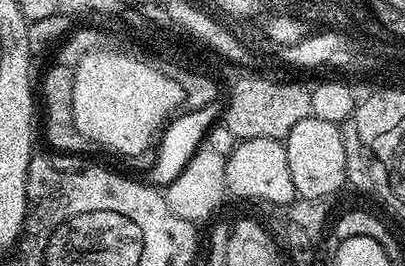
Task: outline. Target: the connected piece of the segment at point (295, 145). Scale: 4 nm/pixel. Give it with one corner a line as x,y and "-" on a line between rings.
308,117
295,124
286,141
286,160
290,164
290,177
301,199
331,199
335,190
346,186
346,148
342,148
340,127
316,117

